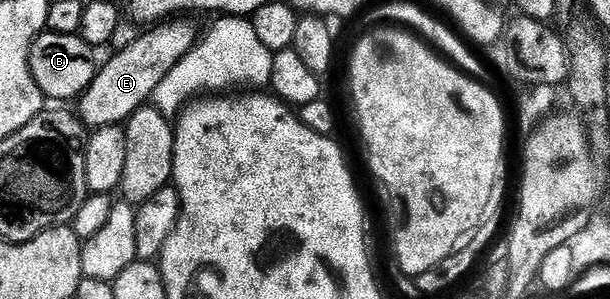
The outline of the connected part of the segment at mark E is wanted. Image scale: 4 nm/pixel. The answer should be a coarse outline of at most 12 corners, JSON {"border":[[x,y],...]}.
{"border":[[189,17],[100,64],[86,128],[124,124],[199,42]]}

